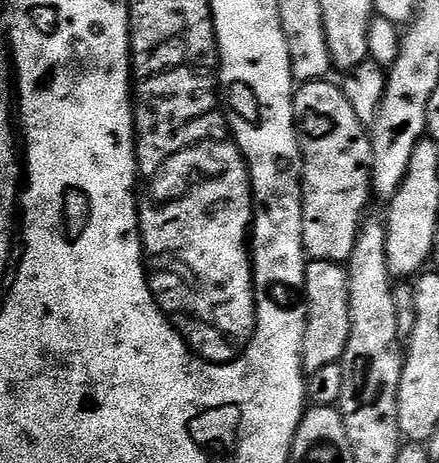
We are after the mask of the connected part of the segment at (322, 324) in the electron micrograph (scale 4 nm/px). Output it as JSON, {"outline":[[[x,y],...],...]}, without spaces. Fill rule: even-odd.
{"outline":[[[309,260],[305,265],[305,329],[301,343],[301,370],[312,374],[340,361],[347,346],[351,318],[349,317],[349,274],[340,264]]]}

